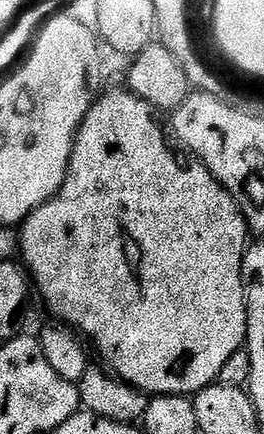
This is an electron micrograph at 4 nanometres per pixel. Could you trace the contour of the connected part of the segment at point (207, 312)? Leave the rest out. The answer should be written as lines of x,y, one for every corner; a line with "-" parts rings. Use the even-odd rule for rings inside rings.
128,88
107,90
94,101
93,107
89,109
83,124
77,130
69,160
69,171
59,192
51,200
35,208
35,212
28,214
24,222
20,223
19,254
25,269
31,275
31,281
39,298
41,294
46,308
57,317
54,319
60,320
64,325
84,335
95,350
97,345
98,352
105,357
104,365
118,378
130,382
150,396
159,394
192,396
204,386
214,385
221,377
223,364
227,364
233,353
245,346
247,304
245,285
241,279
241,269
247,249
245,218
241,215
241,210
235,204
233,197
221,187
215,176
211,176
208,168
198,158
194,158
188,152
182,152
170,141
166,127
165,130
161,127
162,115
154,106
147,104
147,100
143,100

